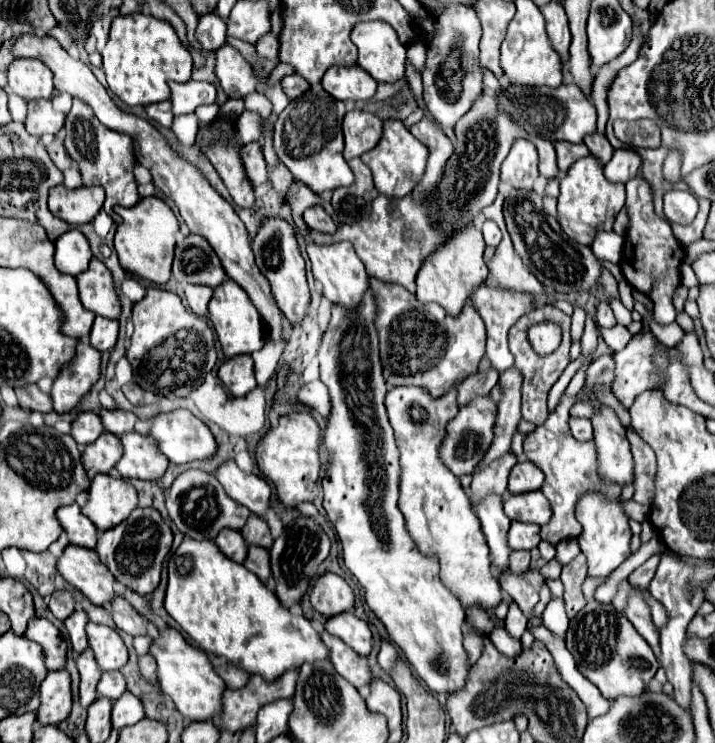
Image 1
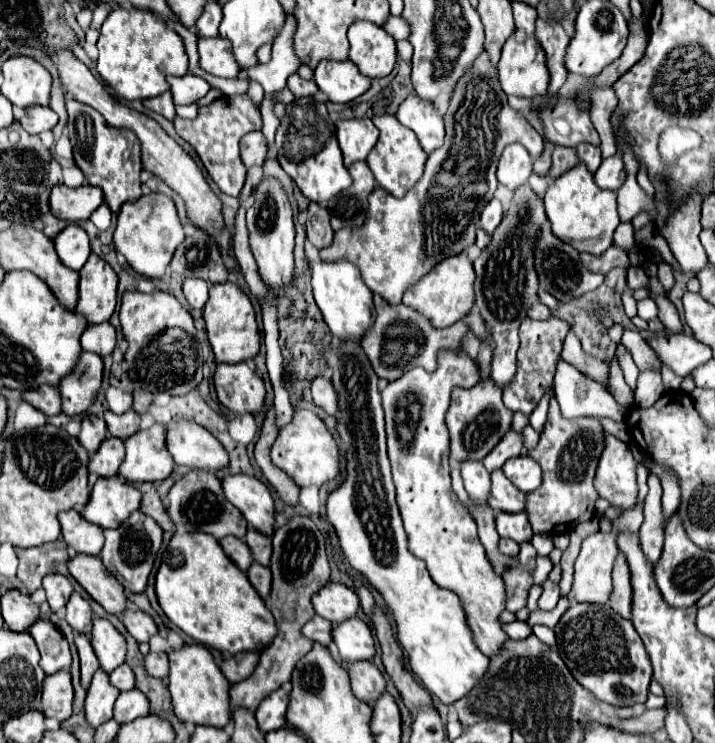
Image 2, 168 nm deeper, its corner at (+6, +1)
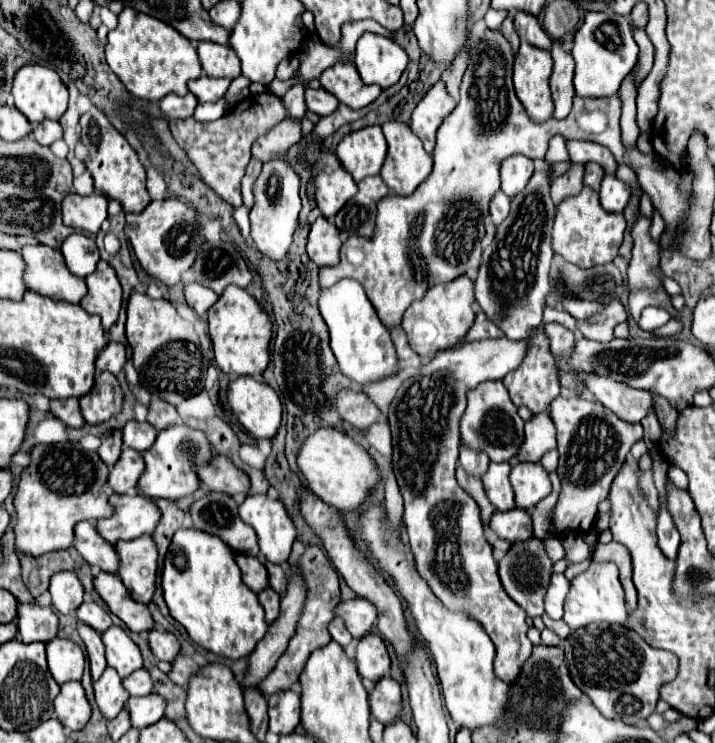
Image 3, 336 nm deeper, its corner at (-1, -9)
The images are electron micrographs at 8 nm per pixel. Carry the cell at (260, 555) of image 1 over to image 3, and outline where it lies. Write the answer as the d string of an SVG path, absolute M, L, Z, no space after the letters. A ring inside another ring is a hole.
M267 587L267 589L263 589L259 593L259 603L265 609L267 623L273 623L277 619L277 615L279 615L279 601L281 601L281 597L271 587Z

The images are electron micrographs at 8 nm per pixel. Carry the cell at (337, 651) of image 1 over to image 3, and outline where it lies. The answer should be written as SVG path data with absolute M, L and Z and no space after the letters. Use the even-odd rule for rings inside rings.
M383 677L375 683L375 689L369 695L371 717L379 723L389 725L401 715L401 687L391 677Z

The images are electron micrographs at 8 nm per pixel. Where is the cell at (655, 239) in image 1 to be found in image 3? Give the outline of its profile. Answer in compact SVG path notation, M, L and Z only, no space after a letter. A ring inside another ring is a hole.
M649 306L643 309L641 313L639 327L641 327L643 331L655 331L655 329L663 327L669 319L671 319L671 315L669 315L666 310Z

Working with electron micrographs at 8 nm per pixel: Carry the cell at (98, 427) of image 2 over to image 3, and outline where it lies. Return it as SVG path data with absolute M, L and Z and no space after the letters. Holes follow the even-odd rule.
M113 431L113 433L105 435L105 437L101 437L101 441L103 443L99 447L99 457L111 469L117 463L119 455L121 455L121 449L123 449L123 433L121 431Z

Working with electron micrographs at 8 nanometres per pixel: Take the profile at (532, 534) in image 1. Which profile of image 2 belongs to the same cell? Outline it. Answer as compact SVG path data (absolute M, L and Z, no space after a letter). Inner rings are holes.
M498 513L496 515L496 529L500 537L508 537L516 543L524 543L532 539L532 527L528 523L528 515L520 513Z

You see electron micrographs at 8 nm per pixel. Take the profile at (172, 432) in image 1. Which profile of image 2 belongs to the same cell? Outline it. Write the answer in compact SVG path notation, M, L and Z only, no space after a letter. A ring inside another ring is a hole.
M188 419L166 425L166 447L176 465L202 471L218 471L228 465L228 453L222 443Z

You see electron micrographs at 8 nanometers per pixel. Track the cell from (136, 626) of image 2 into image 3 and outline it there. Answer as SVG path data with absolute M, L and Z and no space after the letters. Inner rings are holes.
M155 627L153 631L149 631L149 645L151 645L151 651L153 655L159 659L159 661L173 661L175 655L179 655L179 641L173 633L167 633L159 627Z

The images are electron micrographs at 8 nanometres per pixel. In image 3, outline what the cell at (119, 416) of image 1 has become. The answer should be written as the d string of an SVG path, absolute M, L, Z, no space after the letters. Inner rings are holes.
M129 421L123 427L123 443L135 451L147 451L155 443L157 431L151 427L151 423L139 423L139 421Z

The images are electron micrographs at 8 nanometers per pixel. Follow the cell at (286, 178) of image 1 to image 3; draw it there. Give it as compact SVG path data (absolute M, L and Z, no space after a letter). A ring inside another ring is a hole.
M297 83L297 87L291 87L291 91L285 93L283 103L285 103L285 107L289 109L289 117L301 119L301 117L305 115L307 107L305 107L303 93L305 93L305 83Z

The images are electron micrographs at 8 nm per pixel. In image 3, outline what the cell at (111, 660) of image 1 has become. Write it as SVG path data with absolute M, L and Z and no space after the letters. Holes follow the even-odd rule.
M117 625L109 627L103 633L103 643L105 643L107 663L119 673L121 679L143 667L139 647L131 641L131 637L121 627Z

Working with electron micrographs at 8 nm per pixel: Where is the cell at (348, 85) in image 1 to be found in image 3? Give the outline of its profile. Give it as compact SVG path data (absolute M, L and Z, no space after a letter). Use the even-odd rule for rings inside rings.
M335 63L327 71L323 71L319 81L343 105L347 105L351 109L361 109L361 107L373 103L381 93L381 87L365 85L359 79L355 65L351 65L351 63Z

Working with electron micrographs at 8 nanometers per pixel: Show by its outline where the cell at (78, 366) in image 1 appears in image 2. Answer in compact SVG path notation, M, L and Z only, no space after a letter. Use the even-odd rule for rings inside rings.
M82 351L72 373L68 373L58 385L62 397L62 413L78 415L86 411L88 405L94 401L100 383L102 383L100 355Z

